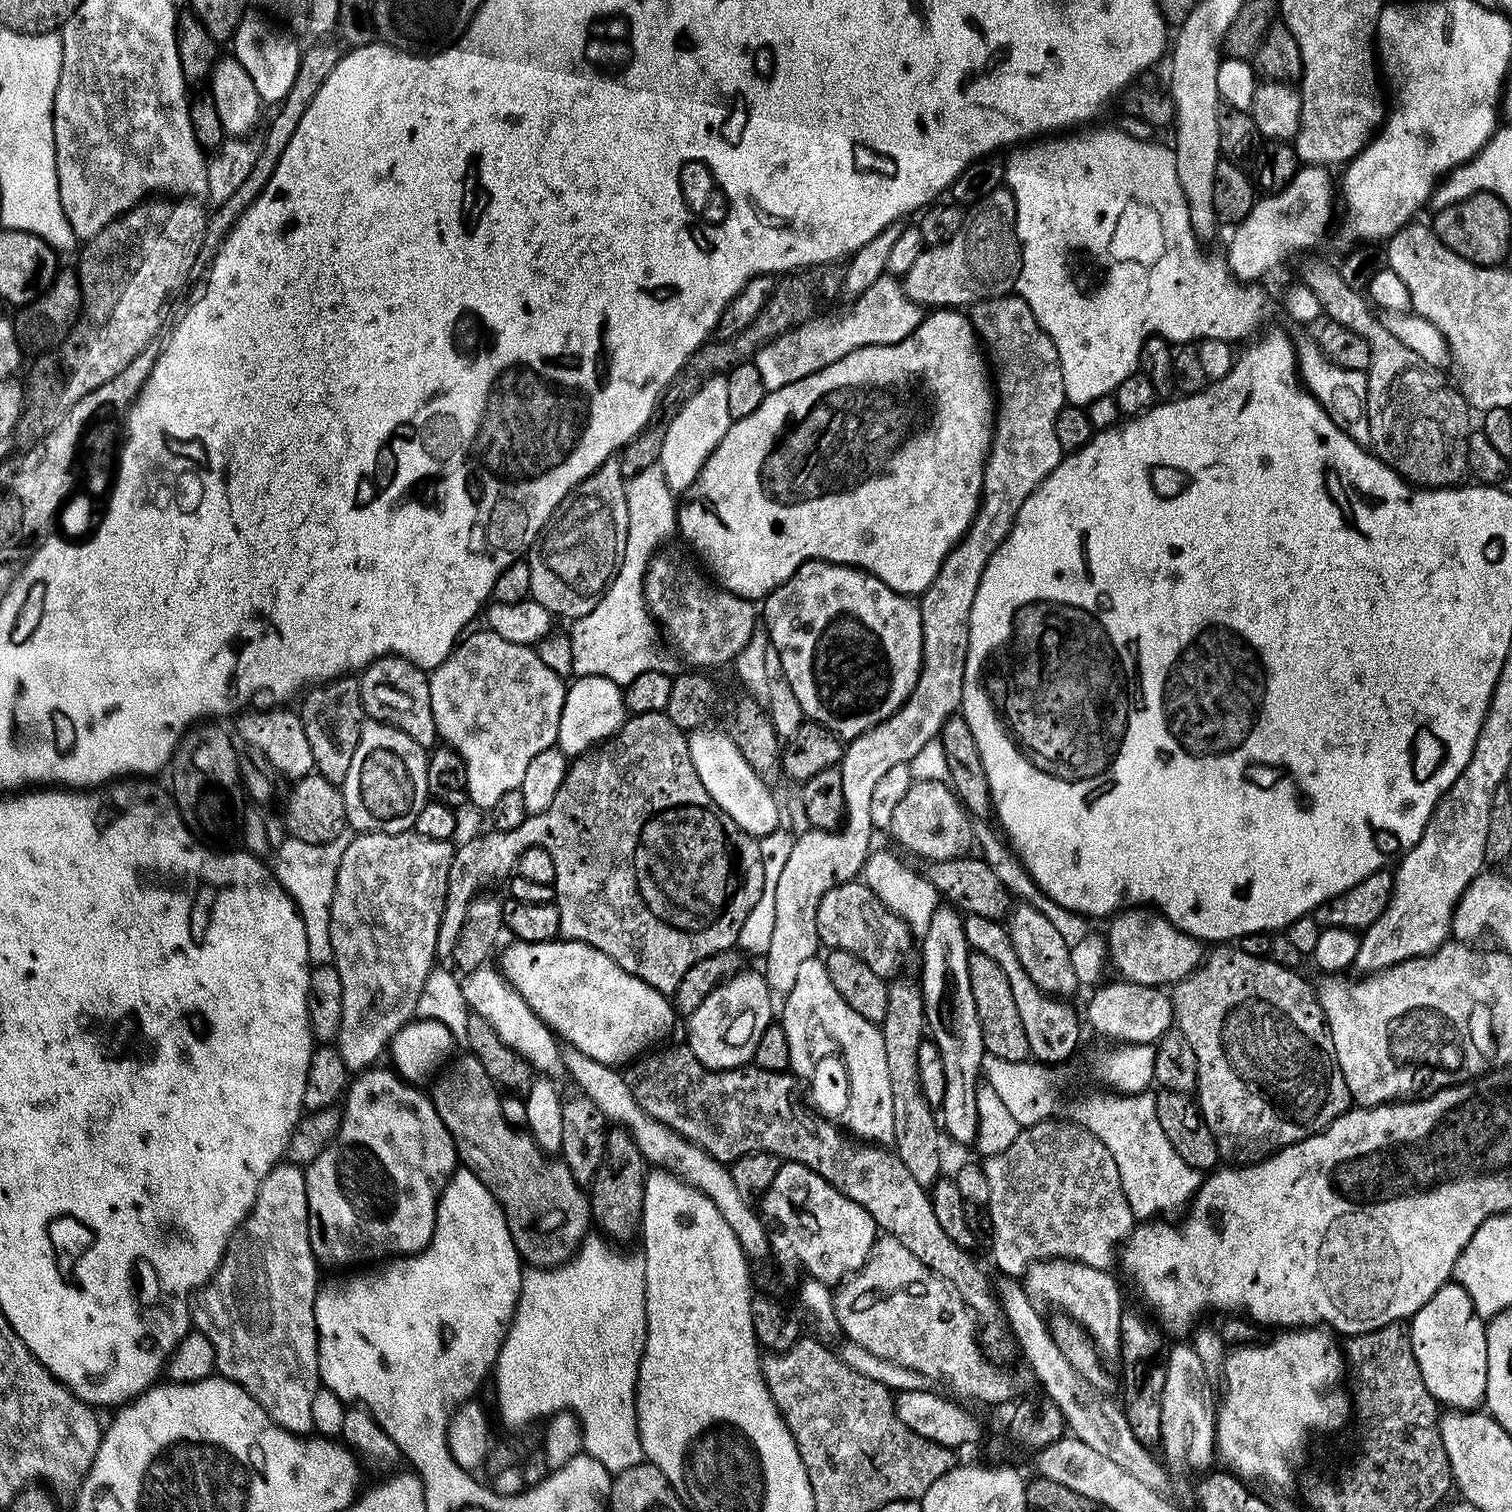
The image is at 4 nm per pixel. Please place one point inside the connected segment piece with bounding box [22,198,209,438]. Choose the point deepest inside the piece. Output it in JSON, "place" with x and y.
{"place":[128,272]}

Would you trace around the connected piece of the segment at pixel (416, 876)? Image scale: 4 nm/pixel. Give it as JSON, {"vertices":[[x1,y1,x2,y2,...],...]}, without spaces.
{"vertices":[[416,831,402,834,374,834,361,832,353,835,350,846,346,846,346,854,342,854,342,862,338,862,338,878,334,886,334,898,330,906,330,946,334,957,334,966,342,978,342,1030,338,1034,335,1047,342,1054,342,1062,346,1062,349,1073,359,1074,375,1065,380,1055,385,1055,386,1049,391,1045,392,1039,398,1034,400,1028,406,1027,417,1015,416,1007,420,1002,423,986,427,976,434,969,436,960,436,943,438,942,438,928,444,909,446,898,446,882,454,848,449,841,434,842,430,838,422,838]]}

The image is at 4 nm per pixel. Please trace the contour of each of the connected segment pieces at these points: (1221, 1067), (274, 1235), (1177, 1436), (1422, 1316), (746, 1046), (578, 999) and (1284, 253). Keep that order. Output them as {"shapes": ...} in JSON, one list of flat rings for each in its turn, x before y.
{"shapes":[[[1216,946,1205,955,1200,965,1186,978,1182,978,1171,989,1174,1024,1178,1031,1190,1044,1196,1059,1196,1091,1195,1099,1206,1126,1210,1126,1210,1134,1214,1134,1214,1142,1218,1146,1220,1160,1232,1166,1257,1164,1275,1152,1281,1152,1291,1144,1301,1144,1306,1138,1318,1134,1323,1128,1329,1128,1341,1114,1353,1107,1354,1101,1346,1086,1346,1078,1342,1078,1342,1070,1336,1061,1336,1051,1332,1035,1328,1033,1328,1024,1324,1021,1324,1012,1316,997,1315,987,1307,984,1299,975,1299,971,1278,966,1273,960,1254,954,1246,954,1239,946]],[[281,1162,272,1169,258,1190,248,1219,233,1234,218,1270,204,1285,194,1304,194,1328,213,1344,215,1371,246,1389,268,1411,268,1417,275,1424,297,1434,307,1433,312,1428,310,1406,314,1406,314,1394,322,1387,314,1322,318,1265,310,1246,304,1174,303,1167,291,1162]],[[1180,1342,1177,1348,1169,1347,1166,1352,1166,1386,1162,1386,1162,1430,1160,1431,1159,1447,1164,1448,1163,1459,1169,1469,1177,1468,1180,1472,1196,1472,1204,1474,1213,1467,1212,1456,1217,1455,1216,1450,1216,1414,1217,1401,1212,1400,1210,1381,1202,1370,1202,1358,1192,1349,1191,1343]],[[1449,1282,1436,1291,1410,1318,1408,1337,1426,1390,1445,1409,1471,1412,1484,1404,1488,1347,1485,1321,1474,1310,1470,1294,1461,1284]],[[741,970,735,976,721,980,713,992,706,994,702,1006,687,1017,689,1050,708,1068,745,1067,758,1046,758,1038,762,1038,762,1030,773,1023,772,1000,774,994,764,981,763,971]],[[557,938,546,942,516,940,504,952,504,978,512,985,565,1045,572,1045,602,1064,624,1066,645,1050,659,1045,678,1017,665,993,654,990,632,973,622,970,602,950,586,942]],[[1304,166,1280,192,1260,199,1246,219,1233,229,1226,259,1233,276,1241,282,1256,282,1276,268,1291,252,1312,248,1324,236,1332,220,1332,176,1327,167]]]}

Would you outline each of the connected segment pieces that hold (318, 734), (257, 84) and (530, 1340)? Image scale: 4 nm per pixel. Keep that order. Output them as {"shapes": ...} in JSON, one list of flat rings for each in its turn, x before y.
{"shapes":[[[351,675,341,676,309,687,303,696,304,705,298,708,298,715,306,730,306,738,310,741,310,751,314,754,315,775,326,778,326,782,331,784,343,785,350,770,350,762,354,758,354,750,358,750,366,719,360,681]],[[260,10,245,12,242,22,238,22,238,30,232,35,230,47,233,49,231,48,231,51,242,66,242,70,250,74,254,82,254,90,258,90,261,101,265,105,279,105,280,101,286,98,290,86,294,86,294,78,298,78,302,48,291,38,293,39,279,23,273,22]],[[592,1234,581,1244,579,1252,567,1264,562,1264,559,1268,532,1268,525,1271,520,1281,520,1297,516,1303,516,1313,512,1316,512,1324,508,1328,508,1333,504,1335,504,1341,494,1365,496,1404,500,1407,501,1418,509,1424,509,1429,516,1430,536,1422,532,1420,542,1419,543,1421,545,1418,555,1416,558,1412,571,1410,576,1413,584,1431,583,1451,593,1456,595,1460,600,1460,602,1466,606,1466,606,1470,613,1474,641,1463,645,1459,644,1448,640,1444,640,1422,636,1418,636,1379,646,1342,644,1261,639,1255,623,1256,616,1248,619,1247,613,1246,603,1235]]]}

